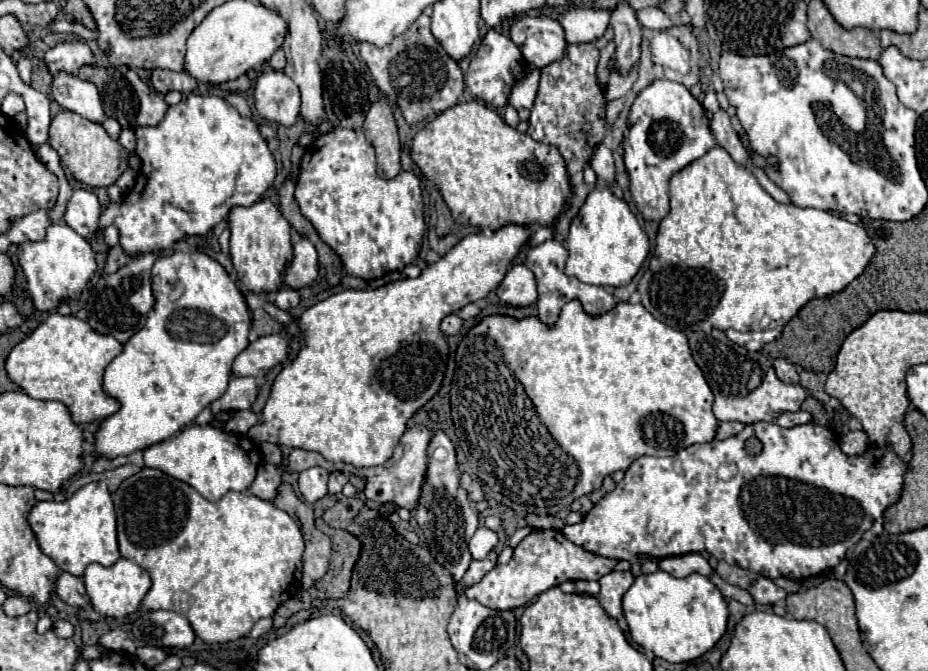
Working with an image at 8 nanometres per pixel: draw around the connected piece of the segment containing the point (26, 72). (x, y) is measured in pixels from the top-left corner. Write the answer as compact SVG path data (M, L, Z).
M20 57L16 65L18 65L20 79L22 79L26 85L30 85L30 75L32 75L32 61L30 61L28 57Z

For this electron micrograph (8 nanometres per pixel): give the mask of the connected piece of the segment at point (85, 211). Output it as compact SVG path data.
M82 187L72 189L72 197L68 199L64 211L64 221L68 227L72 227L84 239L90 239L98 231L100 213L102 207L98 203L98 197L92 191Z

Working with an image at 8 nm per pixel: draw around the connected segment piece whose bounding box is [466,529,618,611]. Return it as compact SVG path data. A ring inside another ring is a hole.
M538 529L528 533L518 547L514 549L514 557L506 565L496 565L484 579L472 587L466 589L466 595L470 599L480 601L482 605L490 609L516 609L526 603L530 603L536 595L542 591L560 585L564 581L576 581L576 579L594 579L598 581L602 575L612 571L616 567L616 559L608 559L596 553L590 553L572 541L568 541L562 531L556 529Z

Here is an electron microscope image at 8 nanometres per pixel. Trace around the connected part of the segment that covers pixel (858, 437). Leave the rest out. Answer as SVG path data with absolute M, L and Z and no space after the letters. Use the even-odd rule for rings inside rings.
M850 431L840 439L840 449L846 455L864 455L868 447L870 447L870 441L864 431Z

